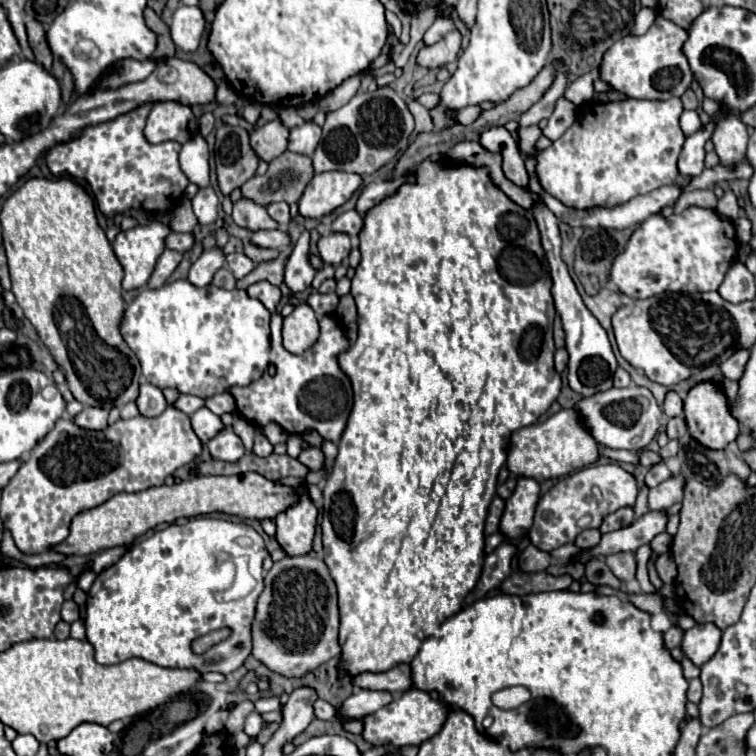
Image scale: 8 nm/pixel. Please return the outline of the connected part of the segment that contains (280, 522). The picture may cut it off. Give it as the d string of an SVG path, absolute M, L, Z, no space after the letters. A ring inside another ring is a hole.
M298 486L294 492L298 492L298 504L274 518L278 526L276 540L288 556L302 556L312 550L312 540L318 524L318 508L310 500L306 486Z

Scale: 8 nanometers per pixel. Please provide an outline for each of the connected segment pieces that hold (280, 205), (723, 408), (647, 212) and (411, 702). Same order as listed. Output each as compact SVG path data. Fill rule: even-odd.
M274 202L274 204L266 206L266 210L282 228L286 228L290 224L290 206L286 202Z
M718 382L696 384L684 400L684 414L686 414L686 424L690 428L692 438L698 440L706 448L712 448L712 450L726 448L740 434L738 420L730 414L730 404L728 404L728 400L722 392L722 386Z
M524 156L524 164L526 164L526 170L528 170L528 176L530 176L530 190L534 194L538 194L542 198L542 202L554 212L554 216L560 220L560 222L566 222L568 226L582 226L582 228L616 228L616 230L624 230L624 228L632 228L642 223L649 216L658 214L664 206L674 206L678 202L678 196L680 196L680 186L662 186L654 192L648 192L644 196L636 196L632 198L628 204L624 206L616 206L616 208L592 208L592 210L576 210L576 208L568 208L564 206L560 200L556 200L554 196L550 196L548 192L542 192L542 186L538 184L538 178L534 176L534 156Z
M412 688L408 692L402 692L398 698L394 698L388 706L380 708L376 714L370 714L364 718L364 740L374 746L420 746L422 742L430 740L442 730L442 724L446 722L446 716L450 714L450 706L442 700L432 700L426 692Z

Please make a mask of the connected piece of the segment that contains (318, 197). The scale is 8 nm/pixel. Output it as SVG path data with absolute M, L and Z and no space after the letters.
M322 172L316 174L300 200L304 218L322 218L342 206L362 186L362 176L354 172Z

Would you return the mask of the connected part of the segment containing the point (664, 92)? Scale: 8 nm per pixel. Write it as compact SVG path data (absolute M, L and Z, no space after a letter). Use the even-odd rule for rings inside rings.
M658 16L646 34L628 34L604 52L600 62L600 80L626 96L640 100L668 100L682 96L692 84L692 70L682 52L686 36L688 34L674 22Z

